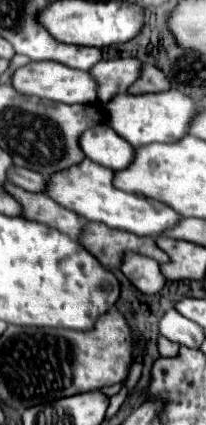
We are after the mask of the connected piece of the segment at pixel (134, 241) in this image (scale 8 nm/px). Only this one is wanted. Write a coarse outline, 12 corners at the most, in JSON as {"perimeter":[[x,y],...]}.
{"perimeter":[[86,223],[80,243],[108,269],[134,251],[166,263],[148,237]]}

